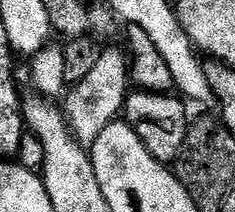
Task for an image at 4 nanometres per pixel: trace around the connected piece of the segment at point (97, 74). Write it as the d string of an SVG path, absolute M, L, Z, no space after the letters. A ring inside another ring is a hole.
M101 50L98 65L94 65L89 76L73 84L63 98L62 110L72 135L86 149L91 148L106 125L115 122L123 112L130 91L130 63L125 52L121 51Z

